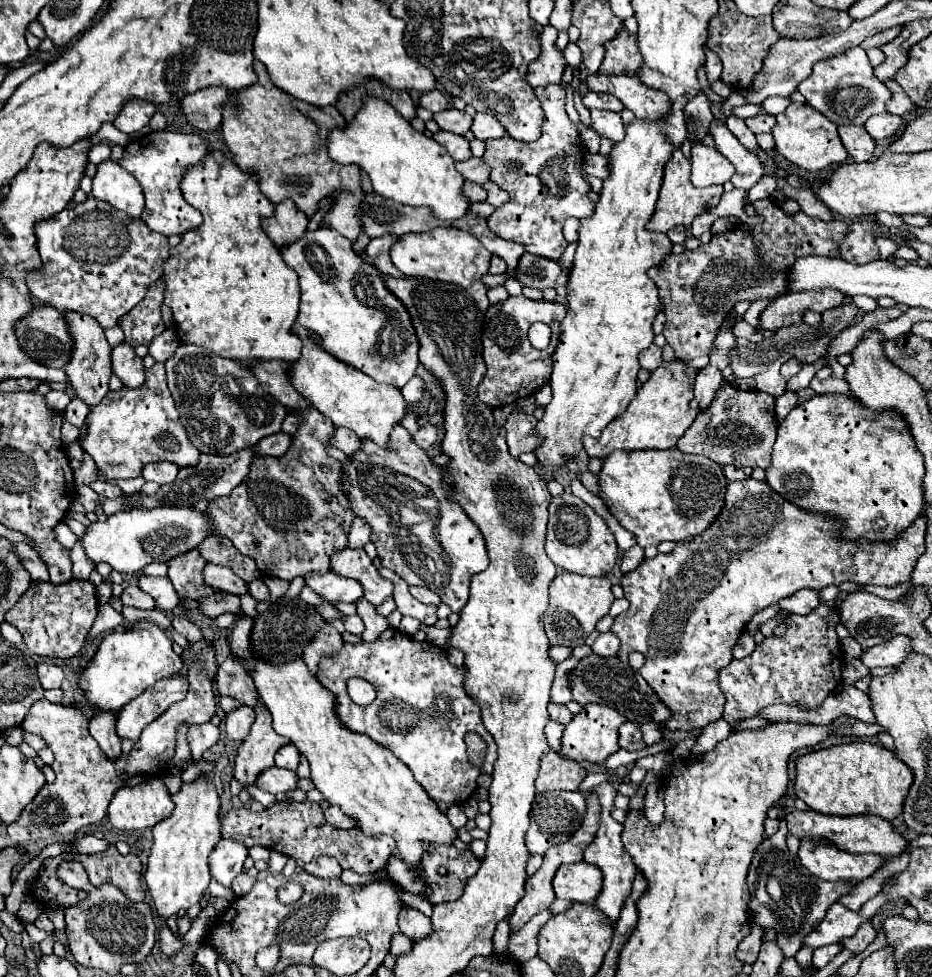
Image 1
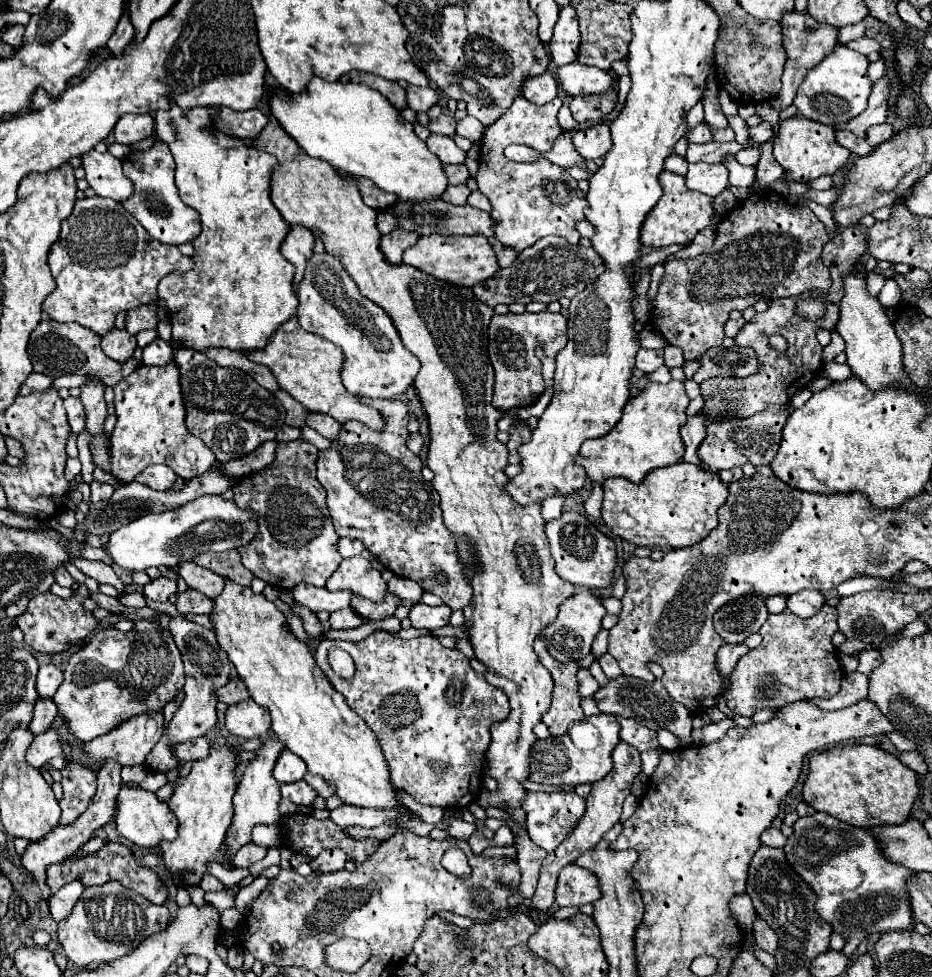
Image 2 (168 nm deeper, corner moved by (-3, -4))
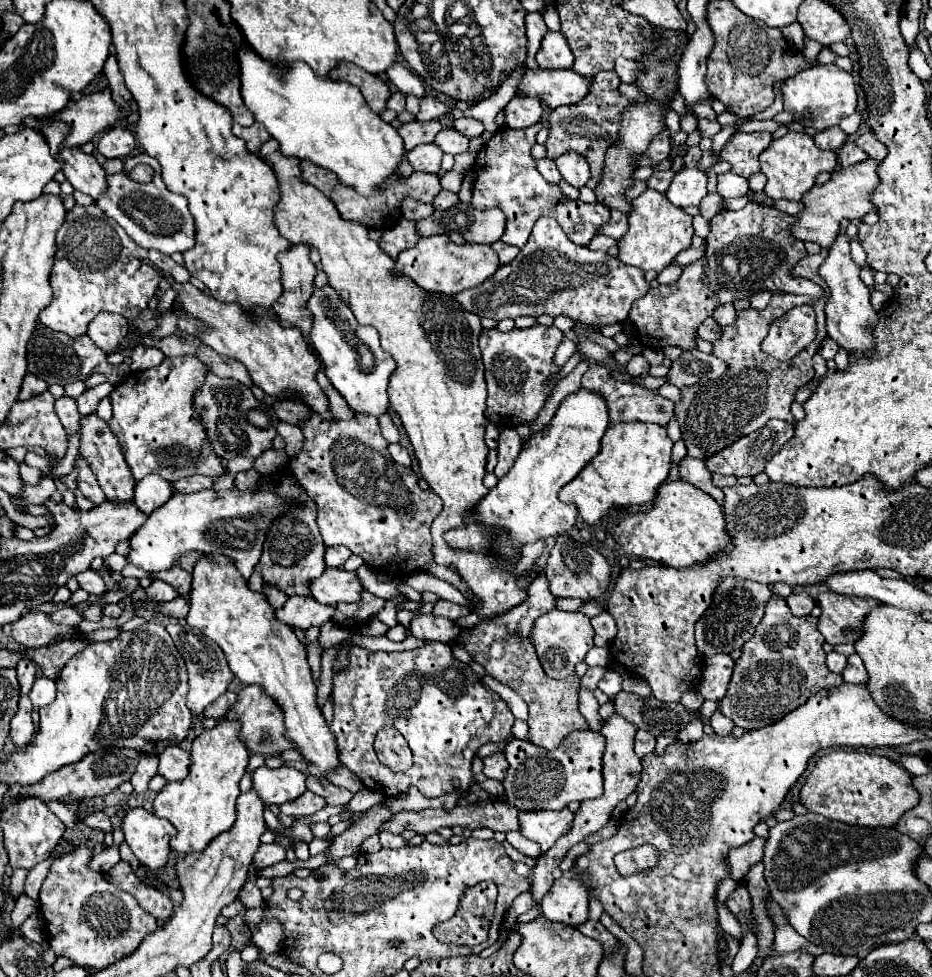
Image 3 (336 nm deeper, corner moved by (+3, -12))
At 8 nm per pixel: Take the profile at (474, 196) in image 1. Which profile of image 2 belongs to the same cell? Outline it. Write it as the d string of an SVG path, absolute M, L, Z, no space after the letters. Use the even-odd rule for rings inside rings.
M448 186L442 200L452 202L452 204L466 204L466 198L470 196L470 188L468 186Z

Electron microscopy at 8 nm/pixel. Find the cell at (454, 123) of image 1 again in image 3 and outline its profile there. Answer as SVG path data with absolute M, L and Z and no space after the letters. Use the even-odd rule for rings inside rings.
M412 120L408 124L402 124L398 128L398 134L404 142L406 152L420 146L420 144L428 144L434 142L434 136L442 130L442 124L438 120L432 122L420 122L420 120Z

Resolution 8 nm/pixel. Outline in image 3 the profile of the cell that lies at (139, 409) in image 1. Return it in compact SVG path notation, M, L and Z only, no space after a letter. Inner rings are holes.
M192 354L174 356L164 358L156 368L134 372L114 388L110 394L112 418L108 426L118 438L136 480L142 480L146 474L158 474L168 482L176 482L192 474L204 474L210 478L224 474L226 468L222 458L216 456L206 440L206 430L194 410L194 394L202 388L208 372L208 366Z

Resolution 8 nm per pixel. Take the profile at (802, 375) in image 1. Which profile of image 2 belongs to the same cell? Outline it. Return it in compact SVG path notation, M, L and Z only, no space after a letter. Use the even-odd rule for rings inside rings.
M834 330L834 332L832 332L832 342L824 348L822 362L824 362L824 364L832 362L840 352L844 352L844 338L840 338L840 336L838 336L838 332Z

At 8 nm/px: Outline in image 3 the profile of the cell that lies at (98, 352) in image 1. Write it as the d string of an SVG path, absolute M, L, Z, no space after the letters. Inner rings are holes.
M96 414L92 416L84 416L80 420L80 432L82 432L82 440L80 440L80 454L86 456L86 460L90 460L90 468L94 468L98 482L106 494L108 500L112 502L122 502L126 504L126 500L130 502L134 496L134 484L136 480L132 478L132 472L126 464L126 458L122 454L122 448L116 440L116 436L110 432L108 424L104 420L100 420Z

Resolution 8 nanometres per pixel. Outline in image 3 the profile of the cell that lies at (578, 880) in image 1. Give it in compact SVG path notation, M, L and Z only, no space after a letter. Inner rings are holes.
M558 878L540 902L542 914L552 922L578 926L588 920L588 890L580 880Z

